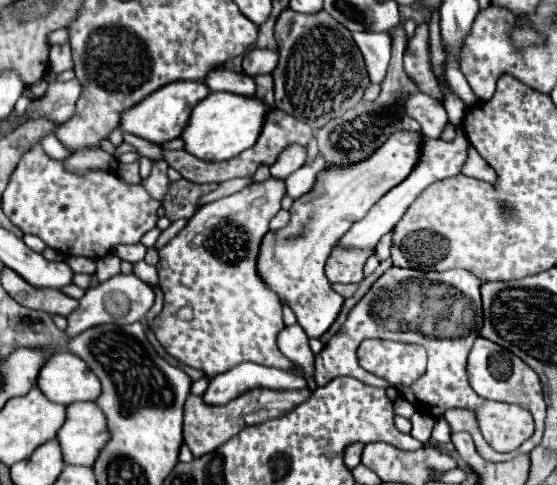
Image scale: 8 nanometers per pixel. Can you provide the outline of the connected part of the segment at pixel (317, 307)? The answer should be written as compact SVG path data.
M395 131L377 151L373 151L363 161L321 169L313 189L293 201L289 209L289 225L277 229L277 233L269 231L263 235L257 255L257 273L279 297L279 301L291 307L307 337L319 339L331 327L343 305L343 297L331 289L331 283L323 273L323 265L337 239L355 221L359 221L391 187L399 185L407 173L411 173L417 155L419 133Z

